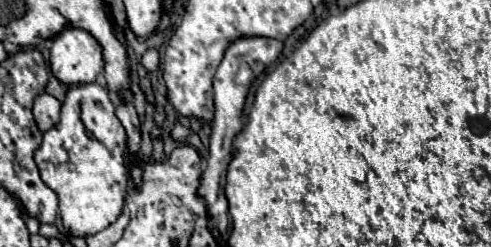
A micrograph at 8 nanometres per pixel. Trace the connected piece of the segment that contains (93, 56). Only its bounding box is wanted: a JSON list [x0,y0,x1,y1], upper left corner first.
[49,28,105,84]

